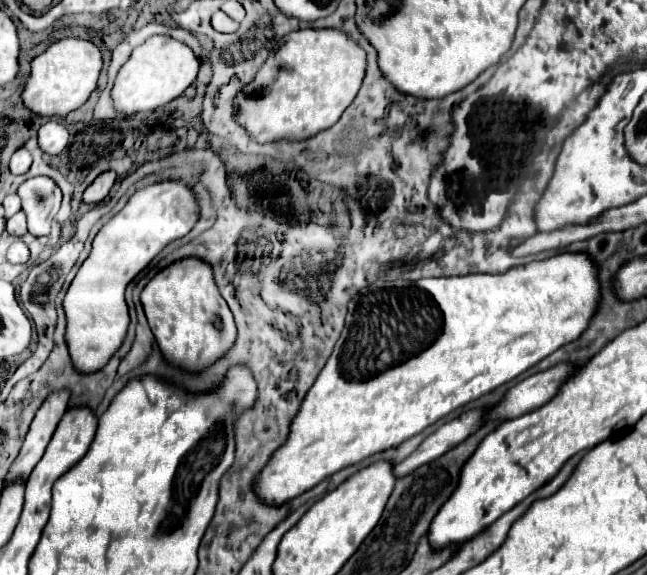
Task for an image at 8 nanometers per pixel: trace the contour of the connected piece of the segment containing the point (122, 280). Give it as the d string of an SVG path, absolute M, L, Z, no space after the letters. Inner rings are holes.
M159 182L131 196L127 206L115 214L95 236L89 258L71 282L63 308L67 314L65 342L73 368L79 374L95 374L105 368L127 336L129 308L125 290L167 244L183 238L197 222L199 208L193 192L177 182Z

